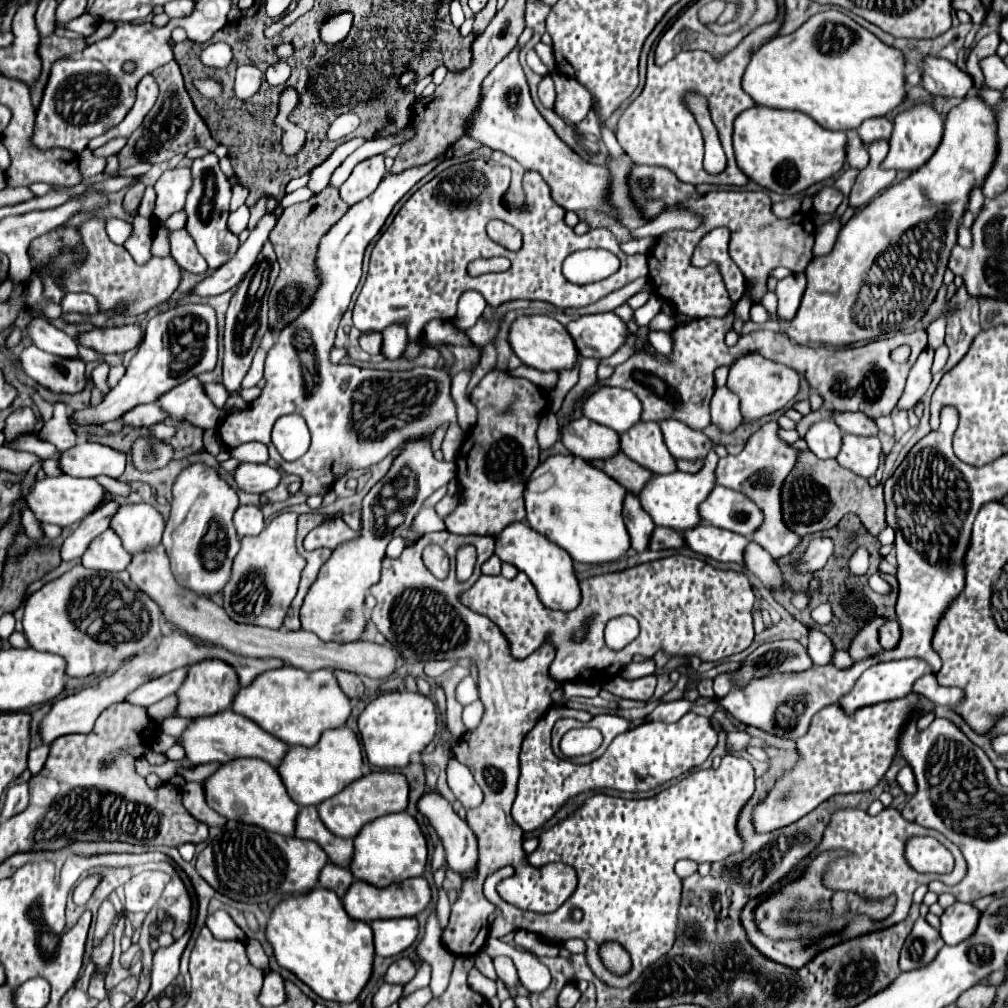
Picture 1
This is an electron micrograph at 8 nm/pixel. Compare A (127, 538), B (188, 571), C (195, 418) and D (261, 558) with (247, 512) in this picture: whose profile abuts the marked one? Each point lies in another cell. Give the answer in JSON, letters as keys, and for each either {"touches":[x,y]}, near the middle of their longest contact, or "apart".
{"A":"apart","B":{"touches":[234,523]},"C":"apart","D":{"touches":[257,534]}}

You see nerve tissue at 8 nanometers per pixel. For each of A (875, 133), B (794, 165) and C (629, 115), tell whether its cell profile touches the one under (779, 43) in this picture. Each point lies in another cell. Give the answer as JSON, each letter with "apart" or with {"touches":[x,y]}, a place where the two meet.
{"A":{"touches":[869,118]},"B":{"touches":[803,113]},"C":{"touches":[745,70]}}

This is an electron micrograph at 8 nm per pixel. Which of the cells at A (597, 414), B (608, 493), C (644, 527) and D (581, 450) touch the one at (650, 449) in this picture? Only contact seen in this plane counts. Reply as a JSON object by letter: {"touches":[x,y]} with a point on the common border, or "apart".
{"A":{"touches":[630,428]},"B":"apart","C":"apart","D":{"touches":[619,442]}}

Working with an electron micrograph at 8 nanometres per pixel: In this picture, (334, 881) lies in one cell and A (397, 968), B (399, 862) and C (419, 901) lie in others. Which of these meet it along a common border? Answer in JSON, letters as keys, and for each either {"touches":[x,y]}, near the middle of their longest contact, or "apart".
{"A":"apart","B":{"touches":[351,873]},"C":{"touches":[347,889]}}

